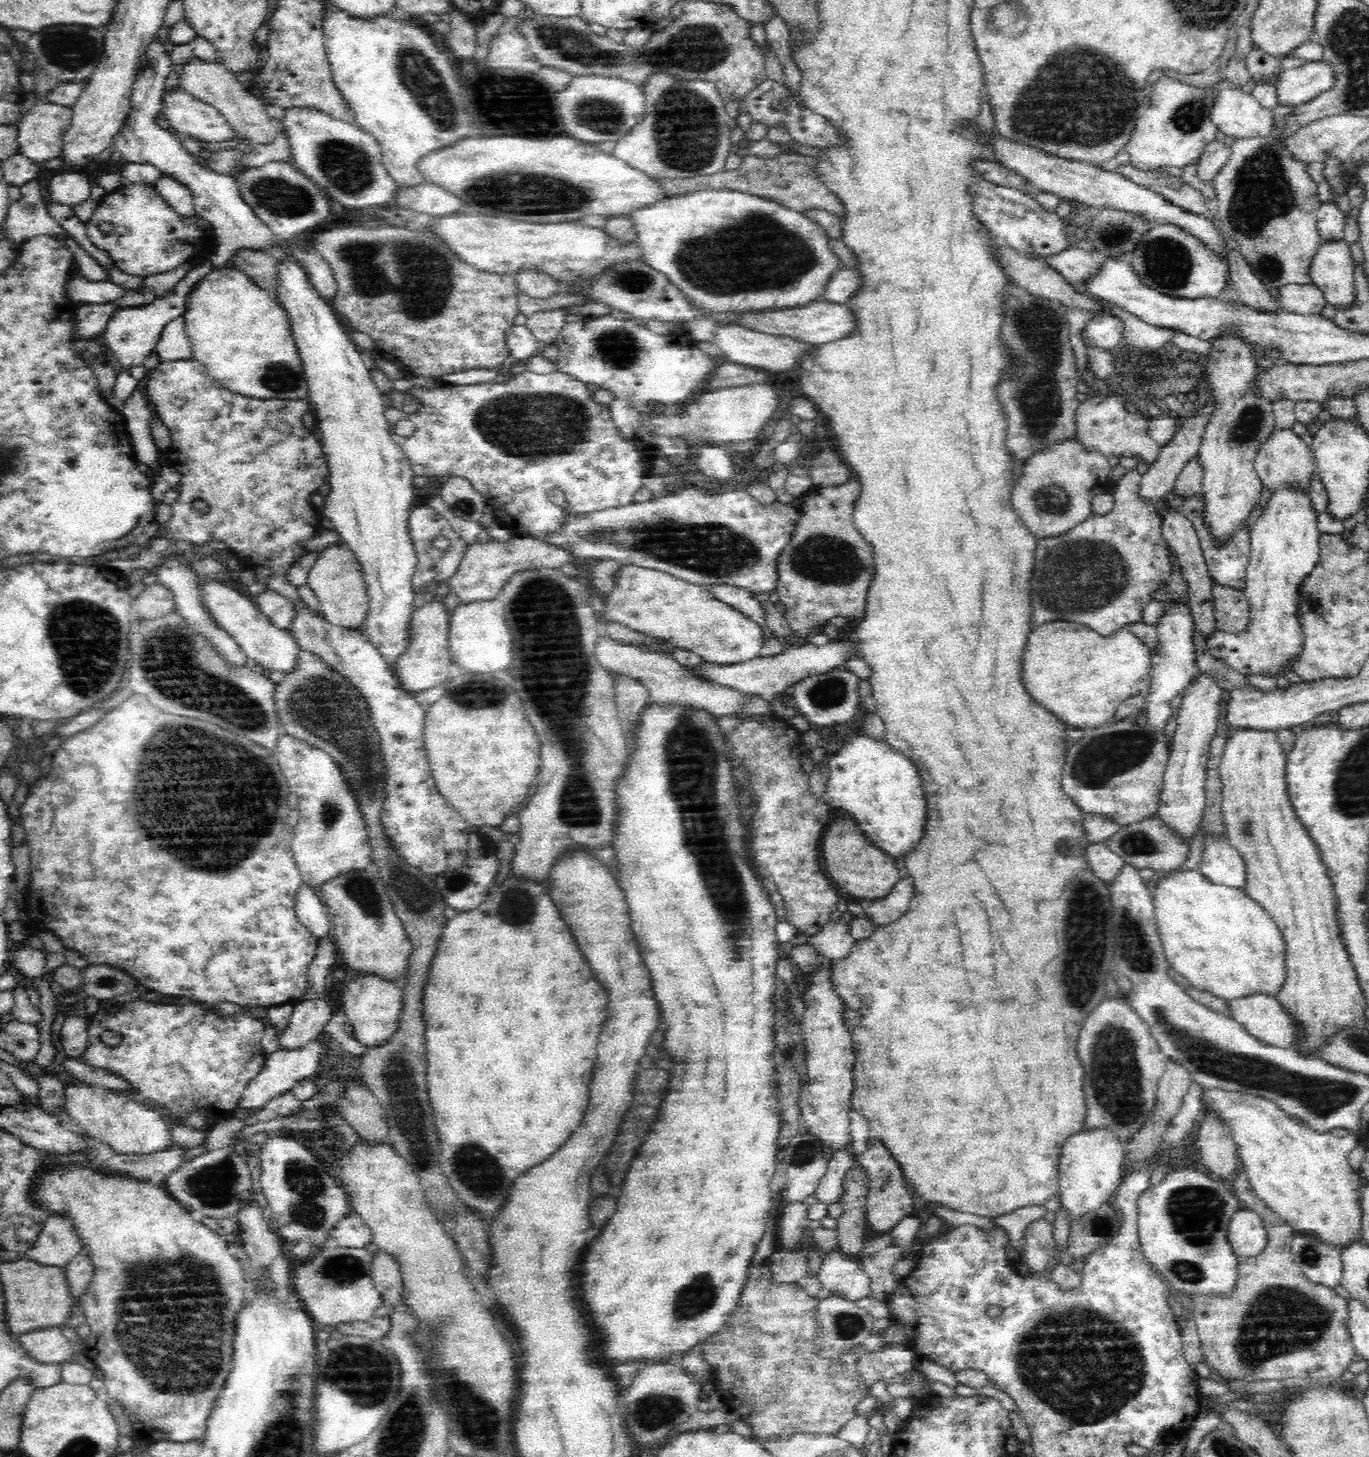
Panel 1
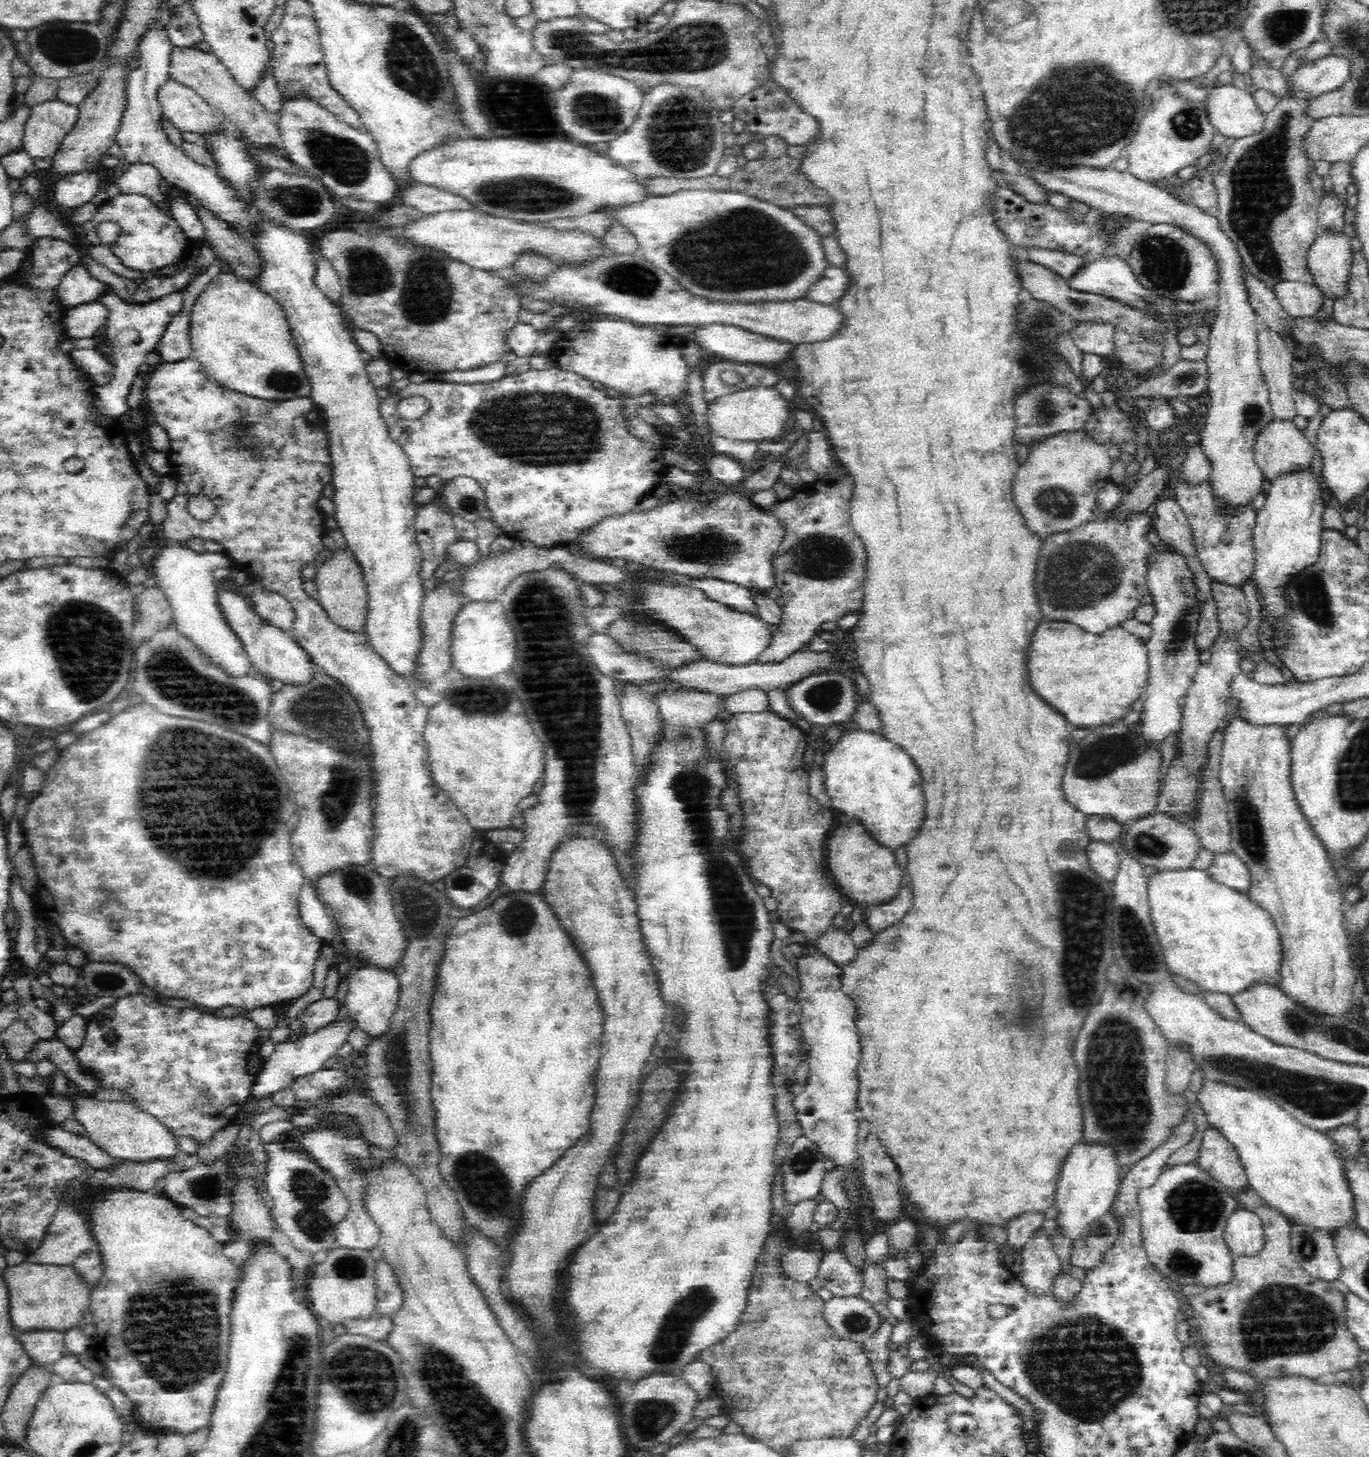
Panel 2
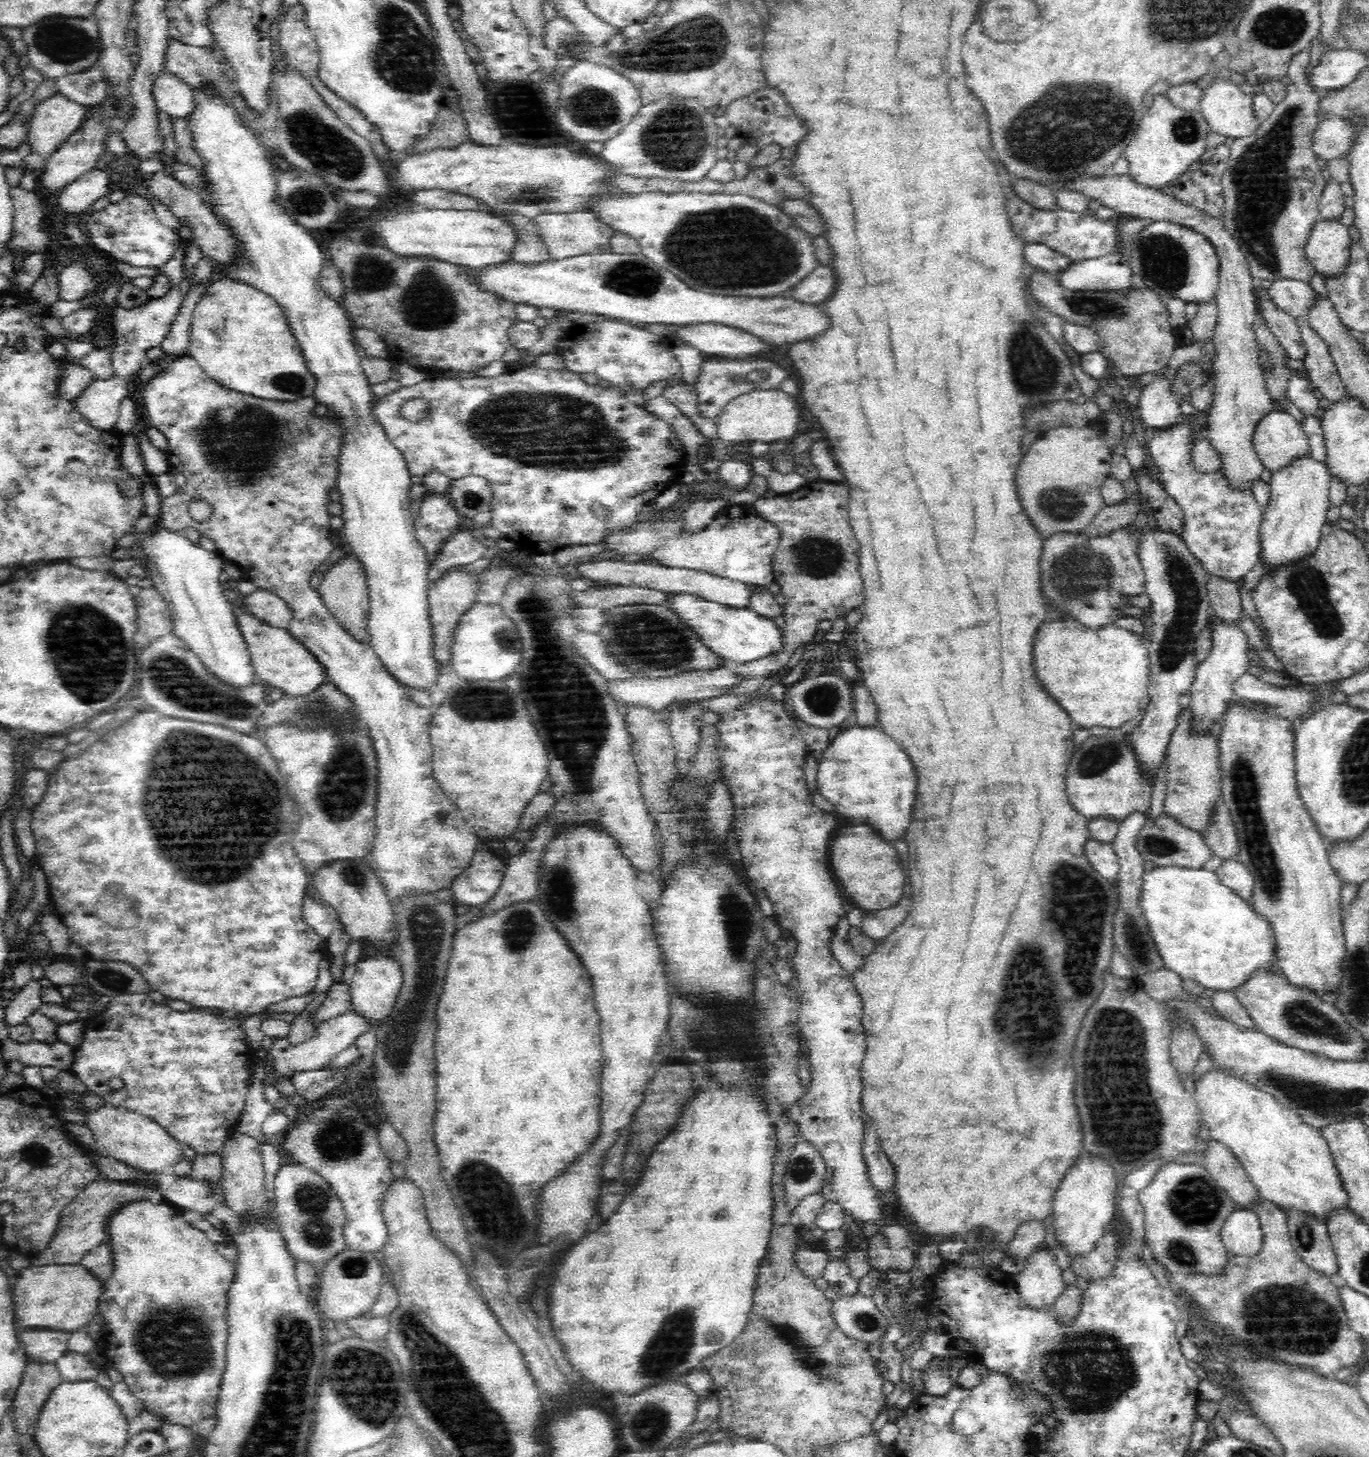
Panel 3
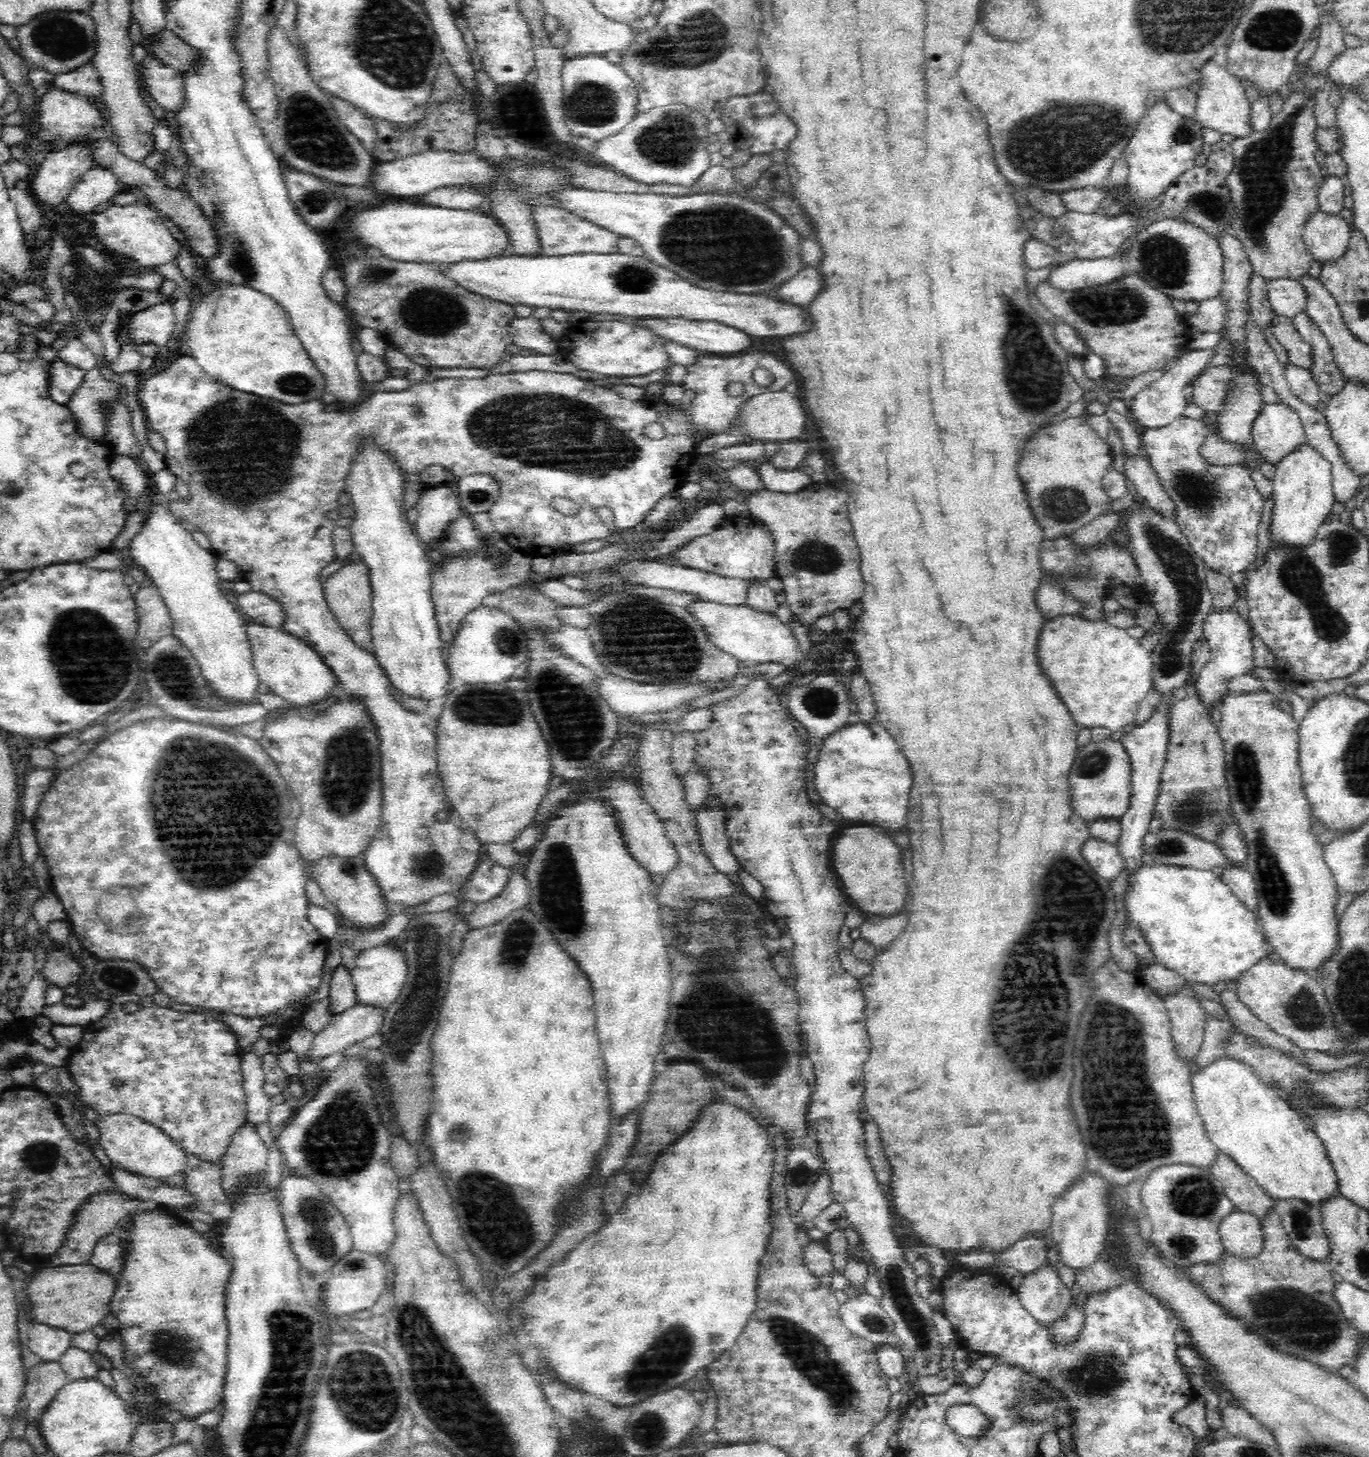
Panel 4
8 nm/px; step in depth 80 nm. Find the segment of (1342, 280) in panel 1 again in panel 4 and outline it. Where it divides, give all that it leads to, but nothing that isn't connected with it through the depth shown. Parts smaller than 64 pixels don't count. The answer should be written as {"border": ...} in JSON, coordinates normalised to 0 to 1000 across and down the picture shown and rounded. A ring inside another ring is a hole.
{"border":[[[963,144],[956,150],[952,165],[957,176],[966,183],[979,181],[985,174],[987,155],[977,147],[969,147]]]}

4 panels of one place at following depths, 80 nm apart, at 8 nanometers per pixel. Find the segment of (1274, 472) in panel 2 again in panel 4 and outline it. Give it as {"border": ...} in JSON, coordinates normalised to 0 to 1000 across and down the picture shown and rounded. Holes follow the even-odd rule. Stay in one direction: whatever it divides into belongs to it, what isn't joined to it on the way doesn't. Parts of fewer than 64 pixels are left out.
{"border":[[[938,276],[923,278],[916,290],[915,298],[922,317],[931,320],[955,303],[949,284]]]}

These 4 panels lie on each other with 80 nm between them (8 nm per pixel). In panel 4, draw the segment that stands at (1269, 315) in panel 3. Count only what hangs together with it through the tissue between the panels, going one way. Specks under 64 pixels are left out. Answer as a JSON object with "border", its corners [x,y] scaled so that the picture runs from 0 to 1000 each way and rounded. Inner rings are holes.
{"border":[[[931,215],[928,222],[929,222],[929,229],[941,242],[942,248],[946,251],[957,254],[958,251],[958,239],[945,224],[944,218]]]}

